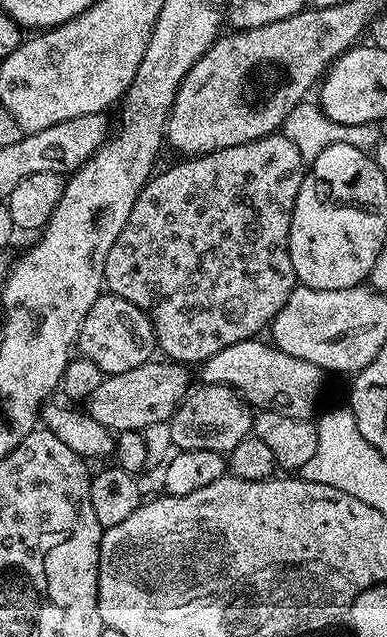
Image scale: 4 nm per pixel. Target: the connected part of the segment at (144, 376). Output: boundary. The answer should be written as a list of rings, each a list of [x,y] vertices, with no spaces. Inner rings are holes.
[[[150,360],[139,368],[131,368],[131,372],[119,372],[105,377],[91,392],[91,396],[84,399],[84,409],[99,424],[103,424],[111,432],[123,430],[145,431],[149,425],[168,423],[177,406],[185,399],[191,389],[189,383],[188,365],[168,360]]]

